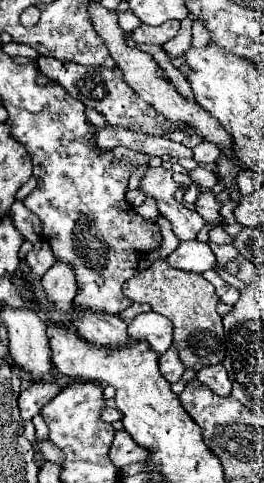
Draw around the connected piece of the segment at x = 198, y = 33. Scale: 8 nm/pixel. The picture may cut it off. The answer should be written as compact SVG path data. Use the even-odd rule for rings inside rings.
M200 19L192 25L192 47L206 47L210 43L210 33L206 31L204 23Z

